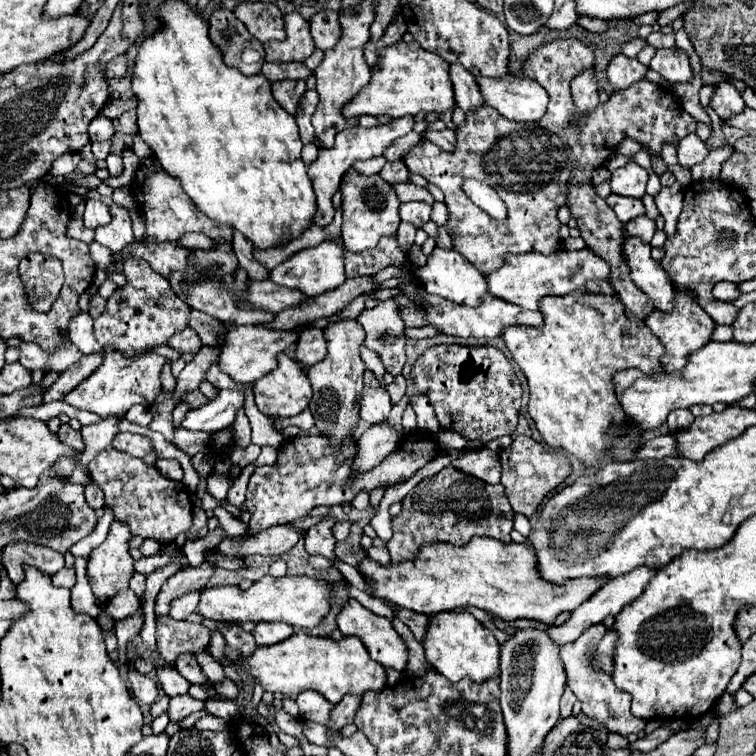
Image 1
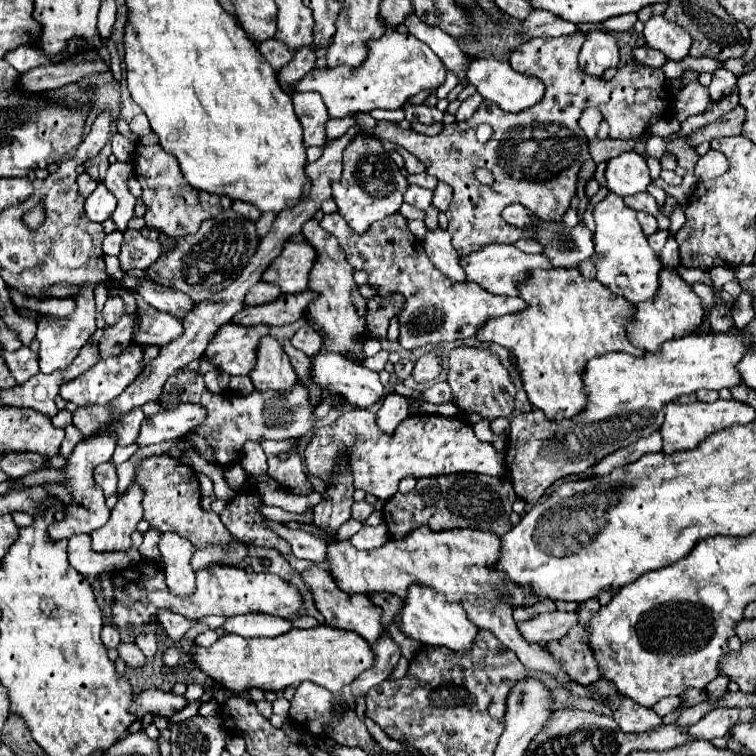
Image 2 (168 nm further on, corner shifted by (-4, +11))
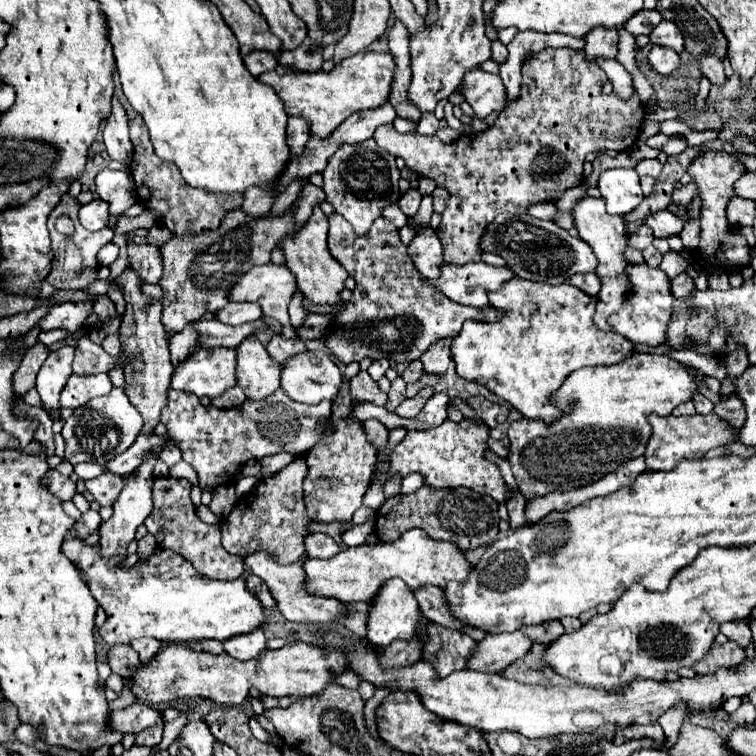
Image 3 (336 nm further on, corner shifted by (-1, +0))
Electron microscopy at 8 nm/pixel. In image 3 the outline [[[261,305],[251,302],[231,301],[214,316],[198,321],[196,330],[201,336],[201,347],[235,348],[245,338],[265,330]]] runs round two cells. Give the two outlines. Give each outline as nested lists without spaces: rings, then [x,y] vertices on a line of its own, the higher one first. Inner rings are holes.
[[[231,301],[221,311],[214,314],[214,318],[222,324],[237,326],[243,323],[254,322],[263,315],[261,305],[251,302]]]
[[[205,316],[196,325],[198,335],[201,336],[201,347],[204,348],[235,348],[245,338],[254,336],[259,330],[265,330],[262,318],[254,322],[243,323],[237,326],[222,324],[213,316]]]

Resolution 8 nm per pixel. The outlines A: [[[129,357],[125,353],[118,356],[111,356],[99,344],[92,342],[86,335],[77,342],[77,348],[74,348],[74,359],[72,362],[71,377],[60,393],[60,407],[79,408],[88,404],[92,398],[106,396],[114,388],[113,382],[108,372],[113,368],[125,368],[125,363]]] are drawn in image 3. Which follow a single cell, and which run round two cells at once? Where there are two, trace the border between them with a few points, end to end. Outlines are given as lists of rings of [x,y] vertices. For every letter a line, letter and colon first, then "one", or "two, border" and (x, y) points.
A: two, border (72, 373), (80, 375), (107, 373)

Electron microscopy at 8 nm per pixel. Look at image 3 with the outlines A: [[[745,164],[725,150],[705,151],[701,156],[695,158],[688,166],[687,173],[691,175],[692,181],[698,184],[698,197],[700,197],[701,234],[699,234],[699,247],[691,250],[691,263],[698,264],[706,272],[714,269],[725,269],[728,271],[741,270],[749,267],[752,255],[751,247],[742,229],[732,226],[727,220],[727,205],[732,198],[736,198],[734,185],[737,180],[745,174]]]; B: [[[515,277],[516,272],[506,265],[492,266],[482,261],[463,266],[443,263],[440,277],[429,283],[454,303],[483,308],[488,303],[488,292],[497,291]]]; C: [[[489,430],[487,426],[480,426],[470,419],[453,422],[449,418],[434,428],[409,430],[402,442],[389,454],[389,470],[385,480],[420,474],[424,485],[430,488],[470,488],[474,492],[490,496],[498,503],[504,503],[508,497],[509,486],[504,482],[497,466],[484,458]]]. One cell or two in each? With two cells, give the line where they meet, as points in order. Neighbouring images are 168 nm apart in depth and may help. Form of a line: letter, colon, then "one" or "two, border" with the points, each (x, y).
A: one
B: one
C: one

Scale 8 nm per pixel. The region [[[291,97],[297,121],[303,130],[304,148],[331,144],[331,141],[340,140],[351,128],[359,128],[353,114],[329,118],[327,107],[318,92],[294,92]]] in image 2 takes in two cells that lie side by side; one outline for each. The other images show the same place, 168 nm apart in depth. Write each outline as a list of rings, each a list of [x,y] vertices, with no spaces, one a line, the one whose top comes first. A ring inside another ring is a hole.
[[[294,92],[291,97],[303,130],[304,148],[325,146],[325,122],[329,116],[322,97],[318,92]]]
[[[353,114],[341,118],[328,118],[328,121],[325,122],[325,144],[340,140],[340,137],[351,128],[359,128],[358,121],[354,118]]]

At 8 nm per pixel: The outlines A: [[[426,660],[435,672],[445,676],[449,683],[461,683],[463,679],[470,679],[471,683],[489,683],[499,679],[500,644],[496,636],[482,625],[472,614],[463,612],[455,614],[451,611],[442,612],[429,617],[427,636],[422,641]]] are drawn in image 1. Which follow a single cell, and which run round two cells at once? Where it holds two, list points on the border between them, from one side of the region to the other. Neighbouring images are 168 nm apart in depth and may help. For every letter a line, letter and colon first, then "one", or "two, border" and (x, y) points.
A: one

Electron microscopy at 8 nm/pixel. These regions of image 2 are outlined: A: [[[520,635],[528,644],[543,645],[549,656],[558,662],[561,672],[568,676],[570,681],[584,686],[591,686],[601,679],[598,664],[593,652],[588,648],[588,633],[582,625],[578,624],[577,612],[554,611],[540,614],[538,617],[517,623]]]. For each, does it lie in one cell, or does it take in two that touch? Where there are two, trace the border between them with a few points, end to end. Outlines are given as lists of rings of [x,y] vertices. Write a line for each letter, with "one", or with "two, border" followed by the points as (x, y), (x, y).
A: two, border (577, 624), (574, 624), (562, 636), (556, 637), (543, 645)

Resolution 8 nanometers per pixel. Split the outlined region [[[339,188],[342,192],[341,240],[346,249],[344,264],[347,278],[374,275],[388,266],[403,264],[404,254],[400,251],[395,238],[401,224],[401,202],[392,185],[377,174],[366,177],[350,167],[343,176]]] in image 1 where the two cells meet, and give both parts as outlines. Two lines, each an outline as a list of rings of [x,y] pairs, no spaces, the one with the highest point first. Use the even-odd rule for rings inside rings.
[[[350,167],[340,185],[342,192],[342,233],[341,240],[346,251],[359,253],[374,249],[381,240],[395,238],[401,224],[399,202],[392,185],[383,177],[363,176]]]
[[[396,238],[383,239],[374,249],[352,253],[345,252],[344,264],[347,278],[356,276],[374,275],[391,265],[400,265],[404,262],[404,254],[399,249]]]

